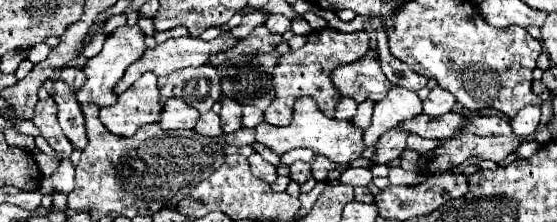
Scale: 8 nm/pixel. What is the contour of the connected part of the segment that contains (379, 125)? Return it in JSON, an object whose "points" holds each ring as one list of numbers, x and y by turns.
{"points":[[393,85,387,91,385,99,381,99,381,103,375,103,371,127,363,135,365,145,367,147,369,145,375,145,377,139,385,131,389,131,391,127,399,125,401,121,413,119,419,113,421,113,421,99,417,97,417,93,415,91,409,91,405,87]]}

